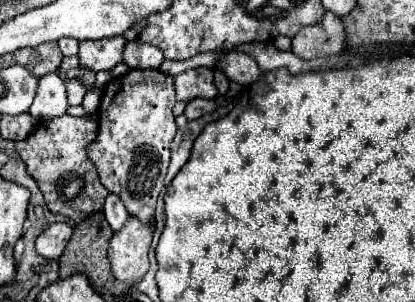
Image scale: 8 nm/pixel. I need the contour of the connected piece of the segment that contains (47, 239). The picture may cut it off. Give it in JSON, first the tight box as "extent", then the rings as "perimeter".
{"extent":[37,223,71,259],"perimeter":[[[53,223],[37,237],[37,253],[45,259],[59,259],[65,245],[71,239],[71,227],[67,223]]]}

